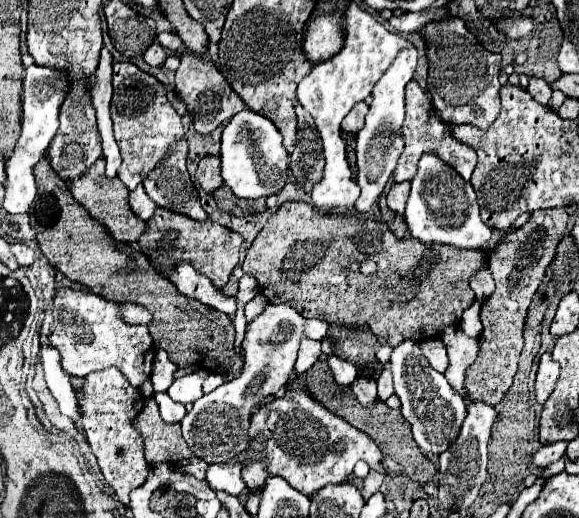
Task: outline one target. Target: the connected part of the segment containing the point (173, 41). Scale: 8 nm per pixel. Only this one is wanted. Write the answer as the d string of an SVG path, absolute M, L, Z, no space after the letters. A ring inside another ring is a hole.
M159 33L157 35L157 41L169 51L169 53L175 53L179 47L181 47L181 37L175 35L175 33Z

